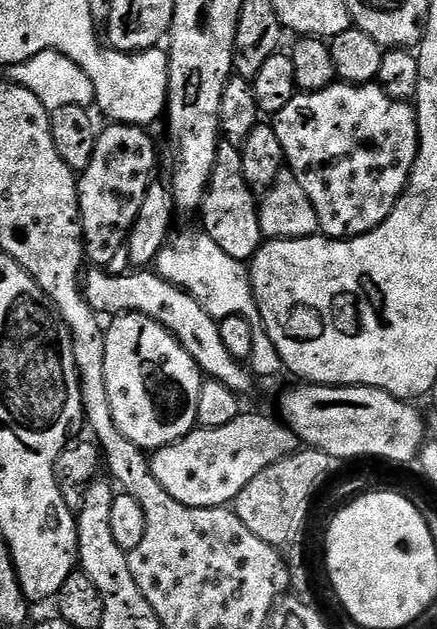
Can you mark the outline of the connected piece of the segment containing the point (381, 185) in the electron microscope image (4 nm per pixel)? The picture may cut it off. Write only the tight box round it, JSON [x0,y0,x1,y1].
[272,80,418,238]

